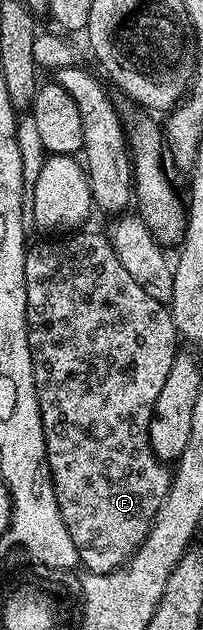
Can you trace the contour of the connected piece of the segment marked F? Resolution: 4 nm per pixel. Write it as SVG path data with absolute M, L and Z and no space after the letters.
M73 232L62 242L41 242L38 246L30 245L25 251L25 287L27 288L27 332L29 345L33 348L33 371L35 372L35 388L39 400L39 412L43 420L45 447L49 457L49 471L53 474L53 487L59 504L59 512L63 516L63 524L67 524L67 532L71 532L71 540L77 549L78 563L90 574L109 574L113 570L124 567L133 557L133 553L143 544L149 534L154 513L159 503L169 491L171 470L164 462L160 462L151 448L149 425L155 408L155 400L159 400L159 392L167 380L167 372L171 372L171 360L179 352L179 335L169 307L159 300L153 300L139 288L135 280L113 251L112 244L104 233L85 234Z

